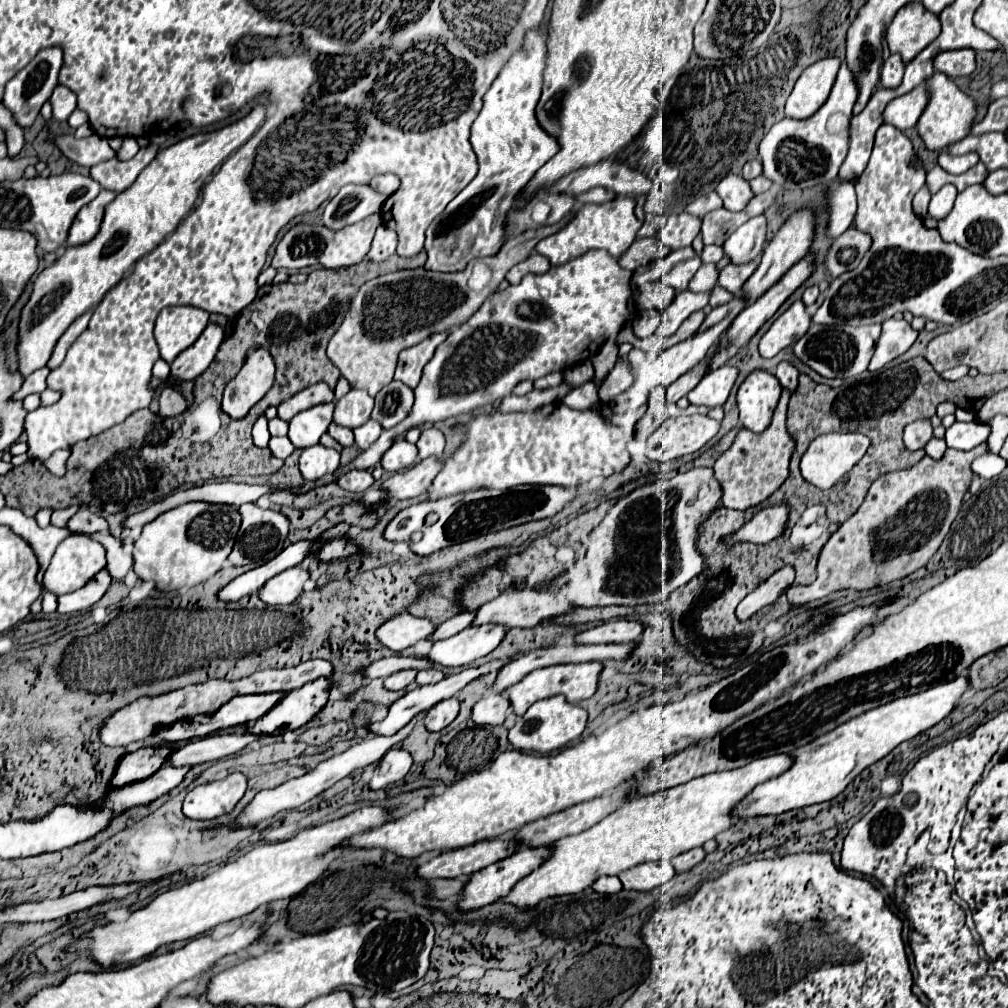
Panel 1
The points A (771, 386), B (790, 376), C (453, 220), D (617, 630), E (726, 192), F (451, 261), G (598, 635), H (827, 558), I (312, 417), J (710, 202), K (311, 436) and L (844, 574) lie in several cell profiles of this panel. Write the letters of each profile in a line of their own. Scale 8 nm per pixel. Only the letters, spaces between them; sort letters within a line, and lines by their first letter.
A
B
C F
D G
E
H L
I K
J

